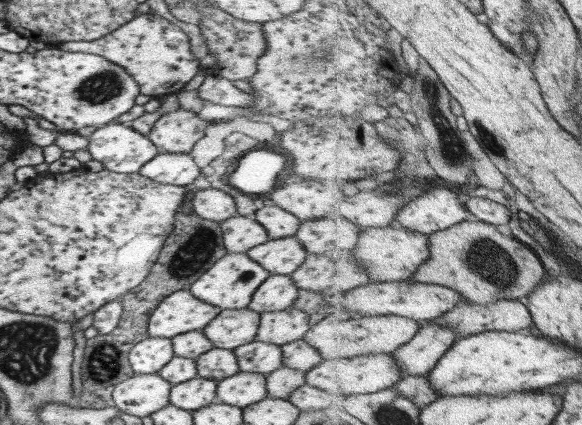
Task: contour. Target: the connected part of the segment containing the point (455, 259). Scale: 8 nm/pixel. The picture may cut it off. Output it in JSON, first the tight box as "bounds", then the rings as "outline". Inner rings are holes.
{"bounds":[412,219,548,304],"outline":[[[475,219],[474,221],[462,221],[448,229],[436,231],[429,235],[431,257],[419,268],[412,278],[414,282],[432,282],[460,289],[464,302],[474,304],[490,304],[500,299],[519,299],[528,297],[530,292],[548,279],[548,274],[543,267],[542,260],[536,252],[526,244],[514,237],[502,235],[496,225]]]}

